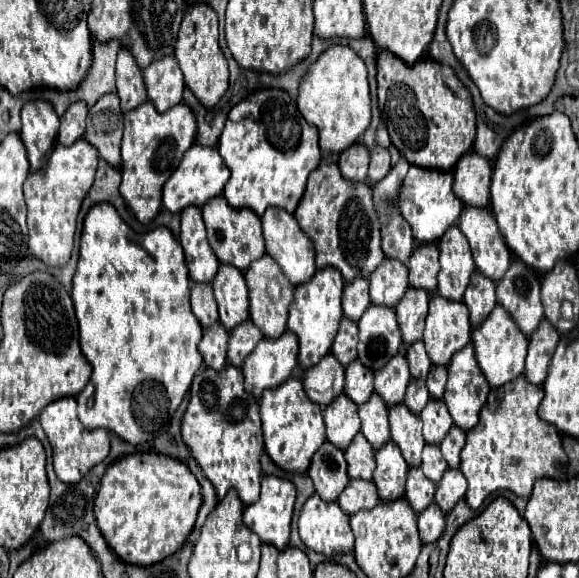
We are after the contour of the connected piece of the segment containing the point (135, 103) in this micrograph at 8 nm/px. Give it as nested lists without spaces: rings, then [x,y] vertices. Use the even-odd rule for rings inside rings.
[[[121,49],[117,55],[117,95],[121,101],[121,111],[131,111],[147,101],[147,91],[143,85],[141,69],[137,67],[133,55]]]

